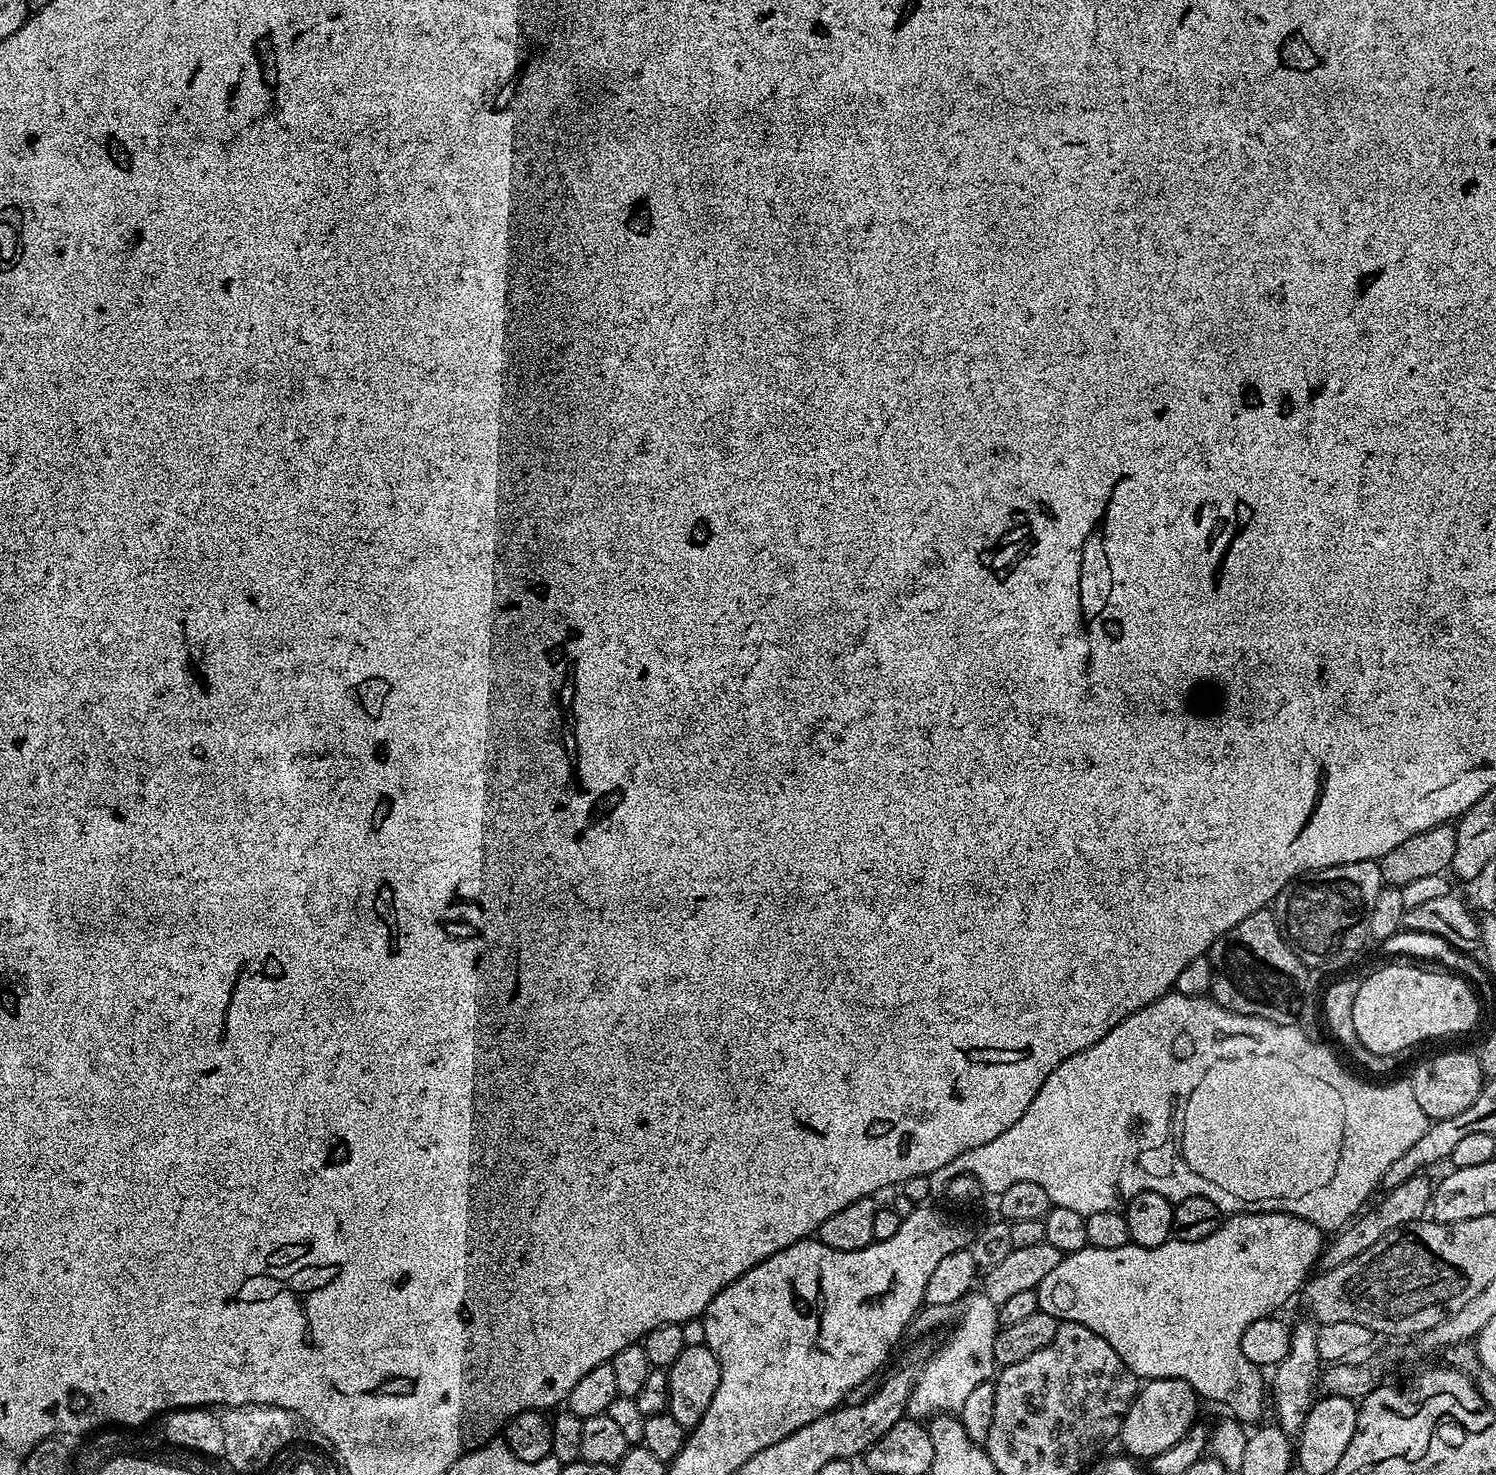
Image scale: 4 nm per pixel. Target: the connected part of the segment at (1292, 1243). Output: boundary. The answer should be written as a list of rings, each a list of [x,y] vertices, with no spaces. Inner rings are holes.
[[[1242,1212],[1229,1215],[1221,1223],[1220,1228],[1214,1230],[1214,1234],[1210,1234],[1198,1242],[1169,1238],[1165,1244],[1159,1244],[1153,1248],[1145,1248],[1143,1244],[1129,1242],[1126,1246],[1118,1246],[1114,1250],[1102,1250],[1089,1246],[1077,1252],[1069,1252],[1060,1259],[1058,1266],[1054,1266],[1054,1270],[1050,1270],[1050,1274],[1046,1274],[1046,1278],[1042,1278],[1039,1288],[1036,1289],[1036,1297],[1040,1303],[1039,1311],[1050,1314],[1057,1322],[1073,1320],[1086,1326],[1086,1330],[1094,1330],[1094,1334],[1103,1338],[1114,1350],[1114,1354],[1118,1354],[1118,1358],[1122,1358],[1125,1366],[1141,1381],[1181,1380],[1195,1390],[1197,1397],[1204,1399],[1205,1396],[1208,1400],[1217,1400],[1218,1403],[1225,1404],[1232,1411],[1229,1413],[1241,1424],[1256,1426],[1265,1419],[1263,1416],[1264,1404],[1266,1408],[1266,1376],[1254,1362],[1250,1362],[1246,1358],[1246,1354],[1239,1352],[1242,1334],[1246,1334],[1246,1326],[1250,1326],[1250,1322],[1258,1322],[1258,1318],[1279,1313],[1279,1308],[1295,1292],[1297,1295],[1303,1289],[1313,1271],[1311,1268],[1317,1267],[1325,1243],[1325,1233],[1321,1232],[1318,1226],[1297,1216],[1291,1216],[1285,1212]]]

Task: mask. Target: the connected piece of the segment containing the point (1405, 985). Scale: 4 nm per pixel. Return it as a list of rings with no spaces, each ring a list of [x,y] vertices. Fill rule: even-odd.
[[[1412,962],[1400,963],[1404,964],[1388,964],[1360,980],[1360,989],[1354,997],[1354,1030],[1366,1050],[1383,1056],[1396,1056],[1411,1044],[1420,1044],[1435,1036],[1456,1036],[1475,1026],[1480,1016],[1480,1004],[1472,993],[1473,985],[1464,976],[1449,970],[1431,972],[1431,967],[1417,966]]]

